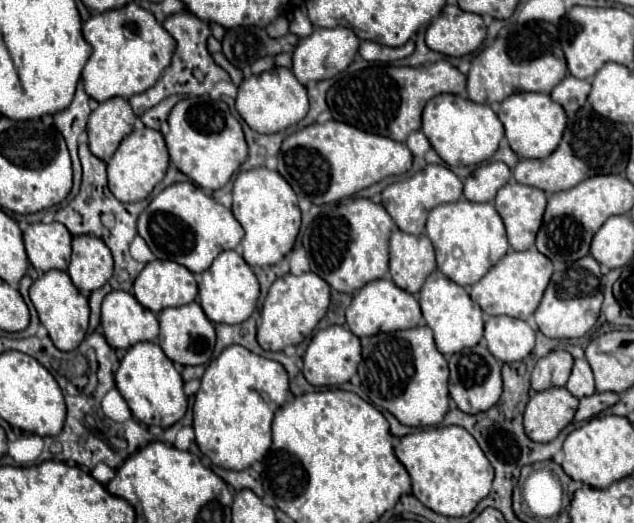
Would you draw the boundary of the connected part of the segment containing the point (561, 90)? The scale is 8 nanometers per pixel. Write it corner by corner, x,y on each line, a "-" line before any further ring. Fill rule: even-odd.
569,74
565,76
565,80
561,80
561,84
557,84
551,90
551,98
557,100
557,104
561,104
567,114
571,114
571,112
577,112
585,104
589,90
591,90
589,80
579,80

